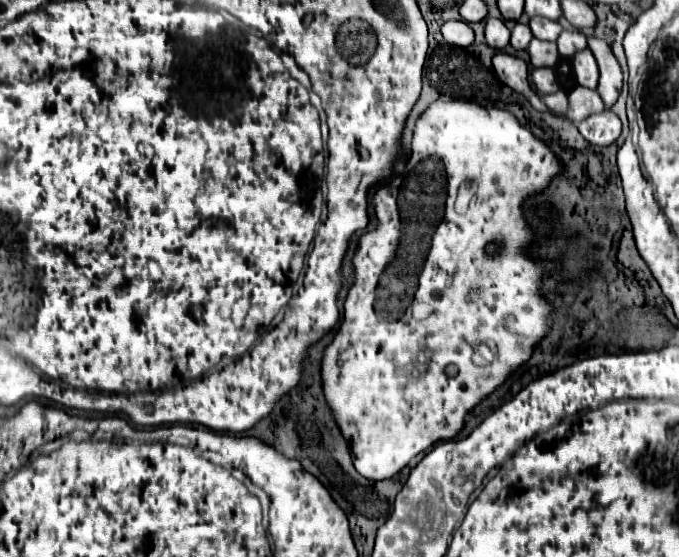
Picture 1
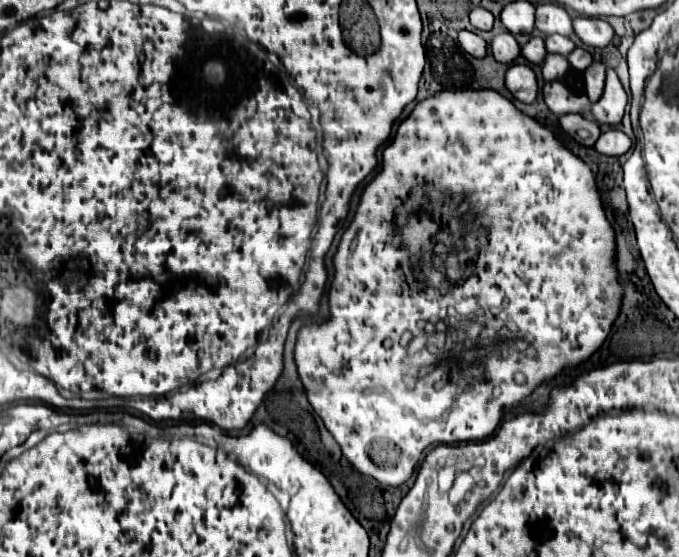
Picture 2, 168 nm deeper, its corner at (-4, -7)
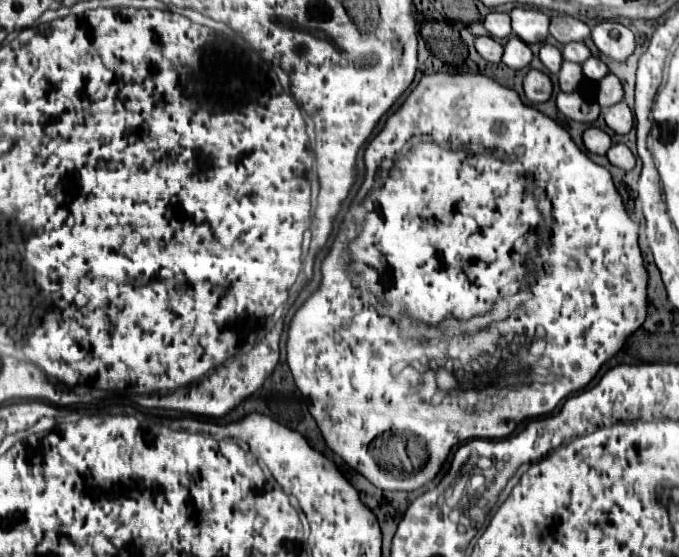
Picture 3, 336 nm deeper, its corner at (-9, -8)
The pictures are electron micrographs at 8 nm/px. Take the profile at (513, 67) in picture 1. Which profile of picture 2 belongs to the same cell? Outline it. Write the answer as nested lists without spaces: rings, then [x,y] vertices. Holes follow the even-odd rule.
[[[512,64],[506,72],[506,88],[512,92],[512,96],[524,104],[532,104],[538,94],[536,74],[526,64]]]

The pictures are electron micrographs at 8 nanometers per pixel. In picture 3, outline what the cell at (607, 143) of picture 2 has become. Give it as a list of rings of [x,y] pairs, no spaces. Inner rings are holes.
[[[619,141],[611,145],[611,149],[607,151],[607,159],[621,169],[633,169],[635,167],[633,153],[629,151],[629,147],[625,143],[619,143]]]

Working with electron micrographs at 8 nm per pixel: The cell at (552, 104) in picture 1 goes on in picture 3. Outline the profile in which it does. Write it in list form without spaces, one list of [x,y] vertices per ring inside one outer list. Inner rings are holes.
[[[587,127],[583,131],[583,143],[585,143],[587,151],[597,153],[597,155],[605,155],[607,149],[611,147],[611,137],[597,127]]]

